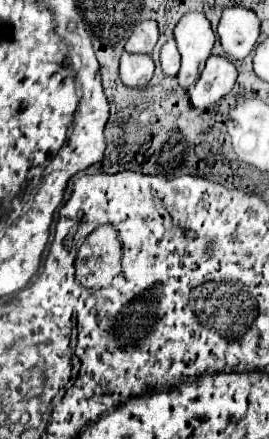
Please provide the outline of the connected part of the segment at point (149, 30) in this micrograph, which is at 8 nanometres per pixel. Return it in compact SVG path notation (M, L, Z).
M145 20L135 26L131 38L125 44L125 50L131 54L151 54L155 44L157 44L157 22L155 20Z

